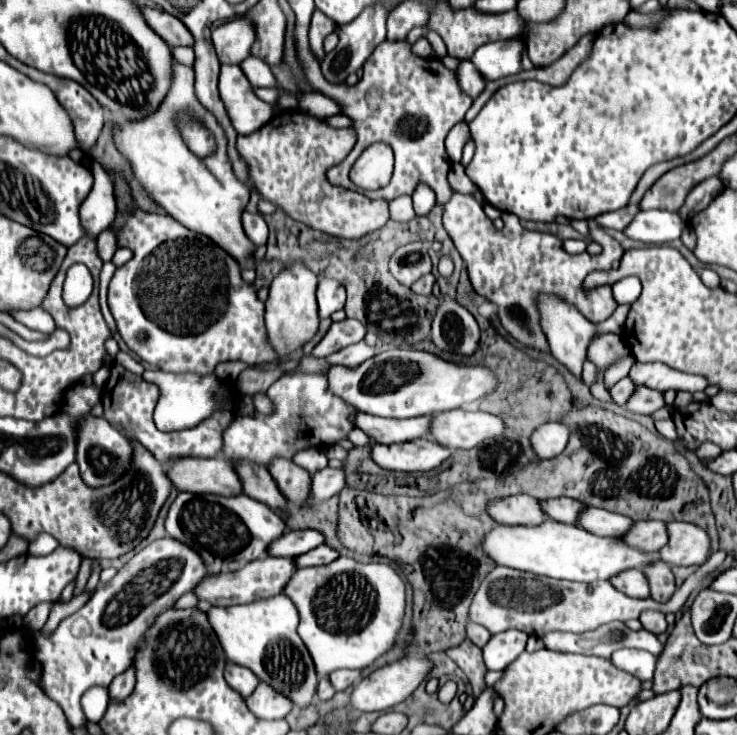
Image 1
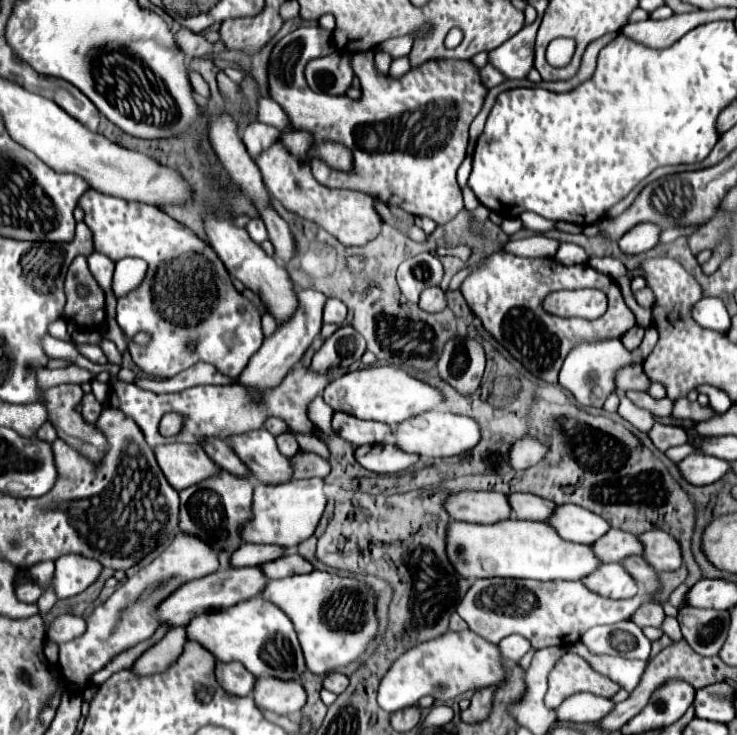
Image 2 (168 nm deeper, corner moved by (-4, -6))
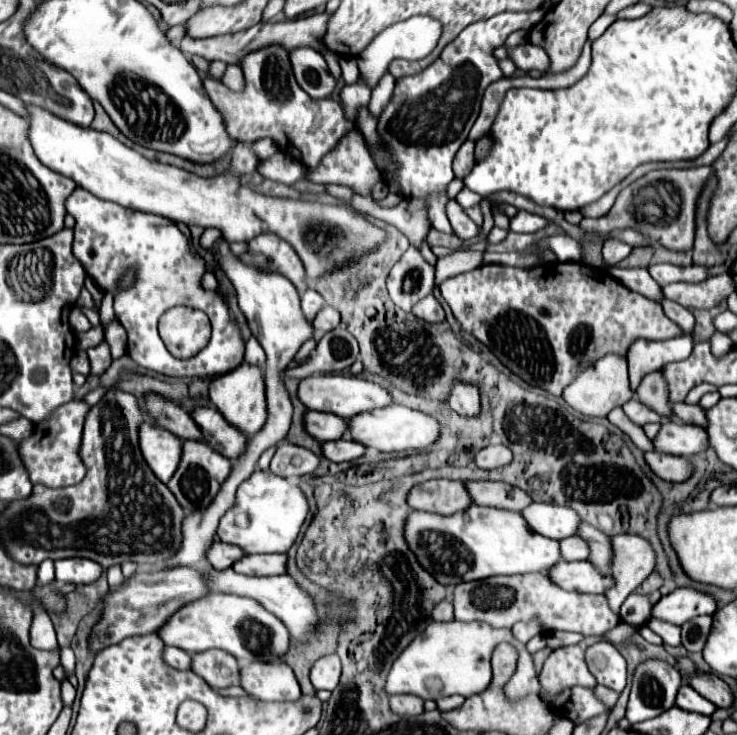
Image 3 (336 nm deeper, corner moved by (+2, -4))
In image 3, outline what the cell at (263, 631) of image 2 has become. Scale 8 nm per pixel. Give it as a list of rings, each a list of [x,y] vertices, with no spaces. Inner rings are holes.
[[[222,592],[208,594],[206,598],[190,602],[190,606],[178,610],[178,614],[158,630],[158,636],[166,646],[180,648],[188,654],[218,648],[244,662],[282,662],[290,644],[286,626],[274,614],[266,612],[262,604],[246,596]]]

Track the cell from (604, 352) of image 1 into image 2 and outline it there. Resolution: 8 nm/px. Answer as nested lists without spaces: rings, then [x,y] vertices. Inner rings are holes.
[[[626,364],[624,368],[620,368],[620,372],[616,372],[616,388],[620,392],[626,390],[646,390],[650,384],[648,376],[642,370],[642,364]]]

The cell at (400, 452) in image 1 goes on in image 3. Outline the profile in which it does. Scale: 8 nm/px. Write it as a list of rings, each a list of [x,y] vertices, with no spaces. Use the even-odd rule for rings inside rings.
[[[334,440],[334,442],[322,442],[320,444],[320,450],[324,454],[324,458],[328,458],[330,462],[346,462],[346,460],[352,460],[352,458],[358,458],[366,452],[366,448],[358,442],[352,442],[352,440]]]

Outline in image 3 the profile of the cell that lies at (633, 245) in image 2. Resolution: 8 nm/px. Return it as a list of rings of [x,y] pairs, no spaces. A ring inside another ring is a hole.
[[[610,238],[604,242],[602,246],[602,260],[604,260],[604,266],[610,268],[610,266],[616,266],[618,262],[622,262],[628,254],[630,254],[632,246],[630,244],[624,244],[622,240],[618,238]]]

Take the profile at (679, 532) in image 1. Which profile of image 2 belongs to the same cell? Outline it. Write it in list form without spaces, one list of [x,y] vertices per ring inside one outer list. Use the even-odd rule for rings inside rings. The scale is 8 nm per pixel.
[[[650,530],[640,534],[640,542],[644,544],[644,558],[656,572],[678,570],[684,564],[680,542],[672,534],[664,530]]]

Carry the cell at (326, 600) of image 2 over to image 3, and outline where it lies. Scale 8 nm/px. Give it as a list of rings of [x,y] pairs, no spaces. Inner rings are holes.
[[[204,564],[206,574],[210,574],[210,590],[212,592],[226,592],[226,594],[238,594],[238,596],[248,596],[254,598],[256,602],[260,602],[268,612],[272,612],[276,618],[280,618],[284,622],[284,626],[288,628],[292,640],[300,640],[304,642],[308,638],[310,632],[314,632],[316,626],[316,610],[314,610],[314,602],[312,598],[288,576],[244,576],[244,574],[236,574],[232,568],[226,570],[214,570],[210,564]]]

